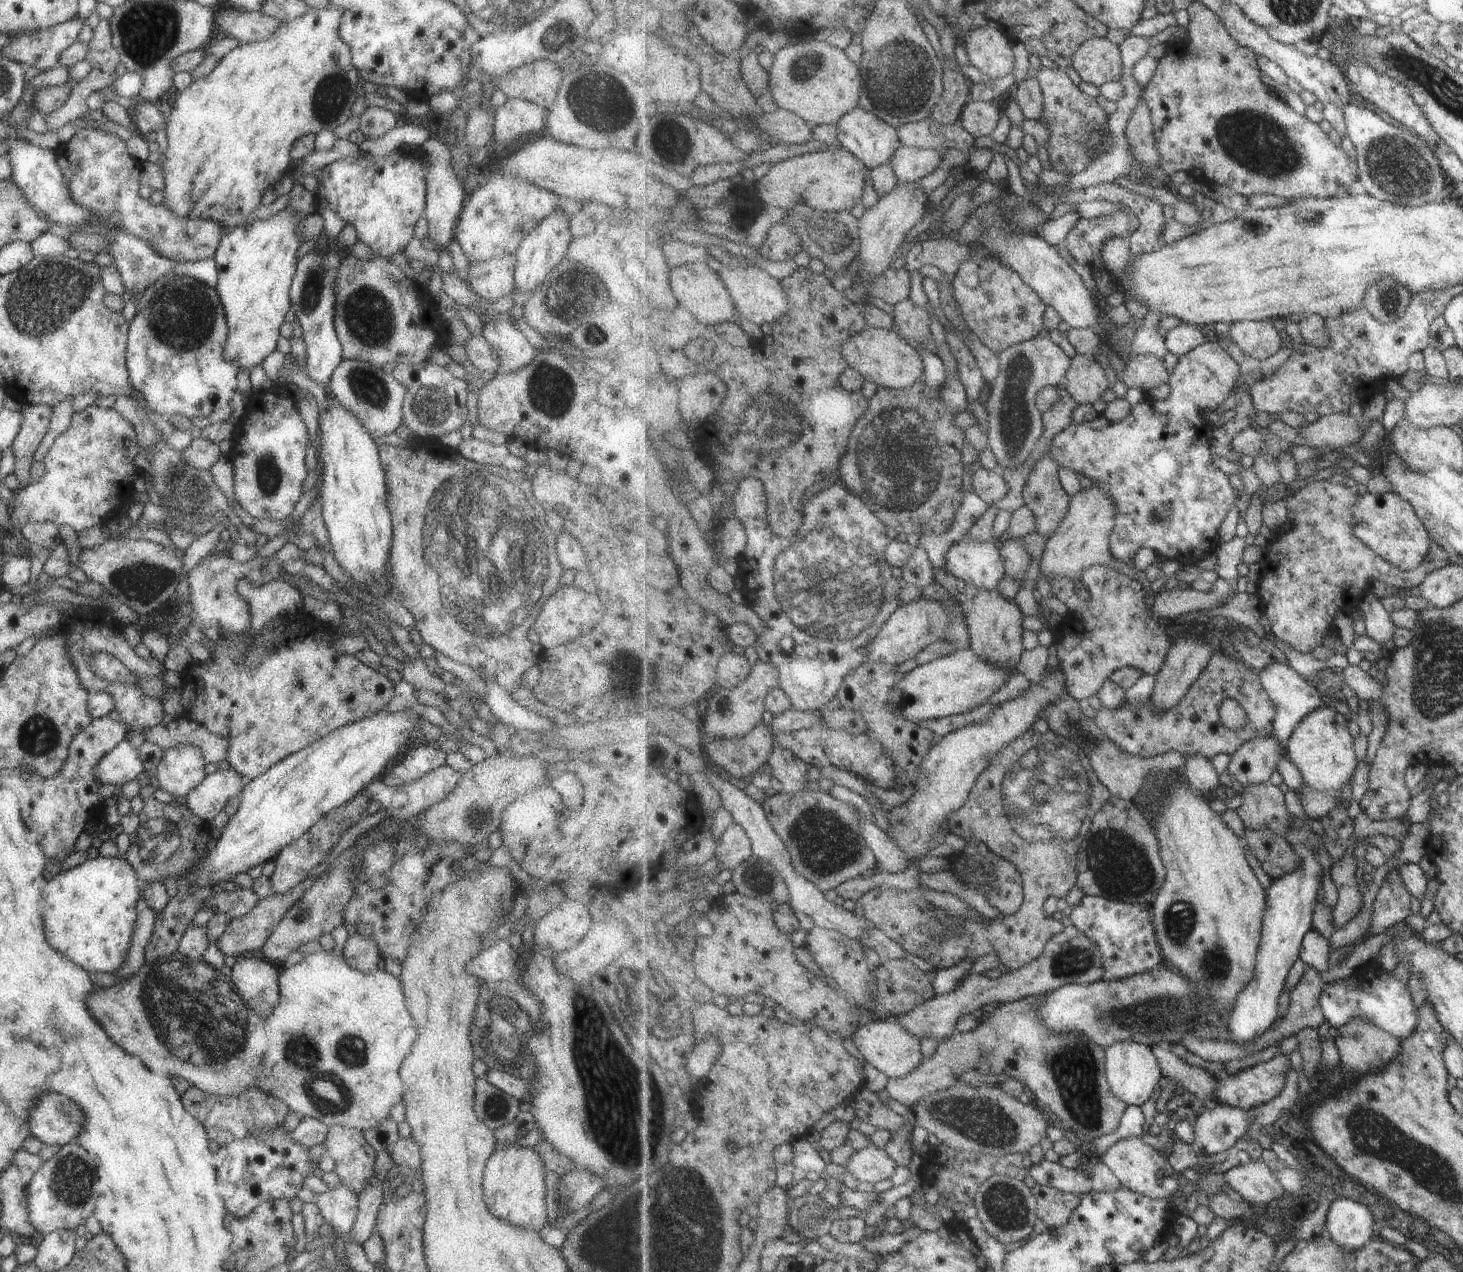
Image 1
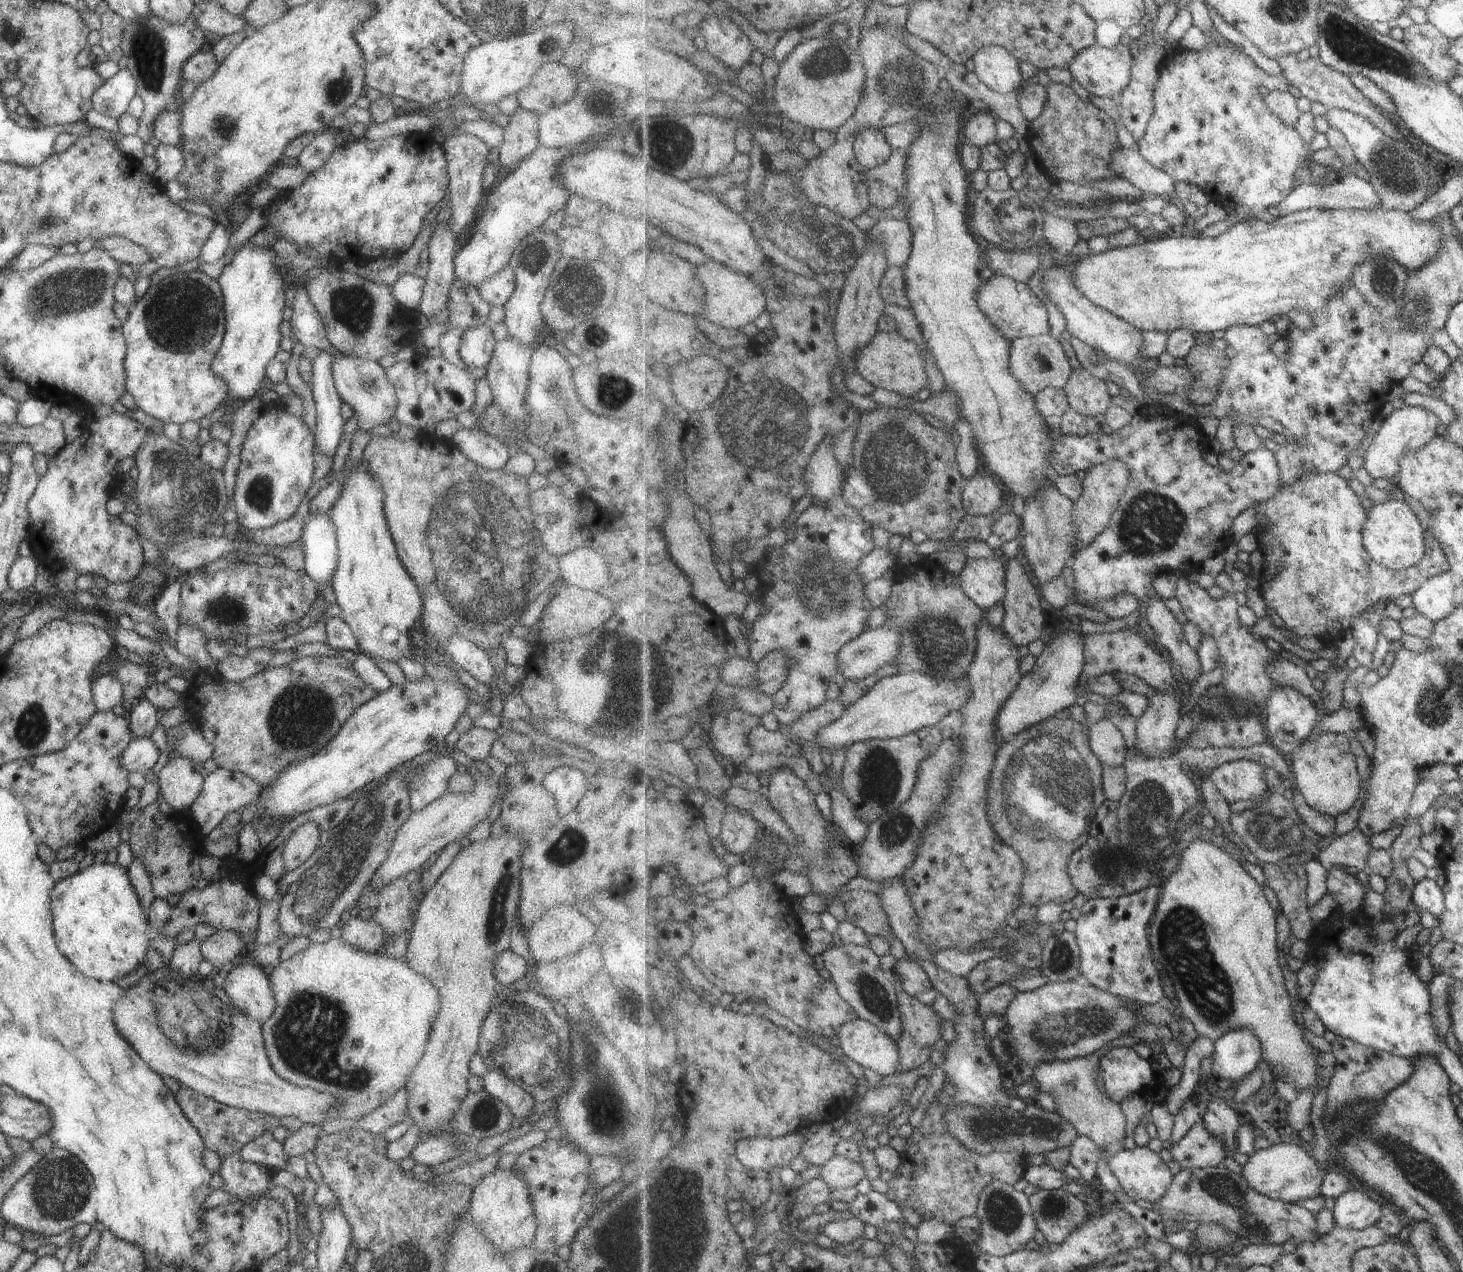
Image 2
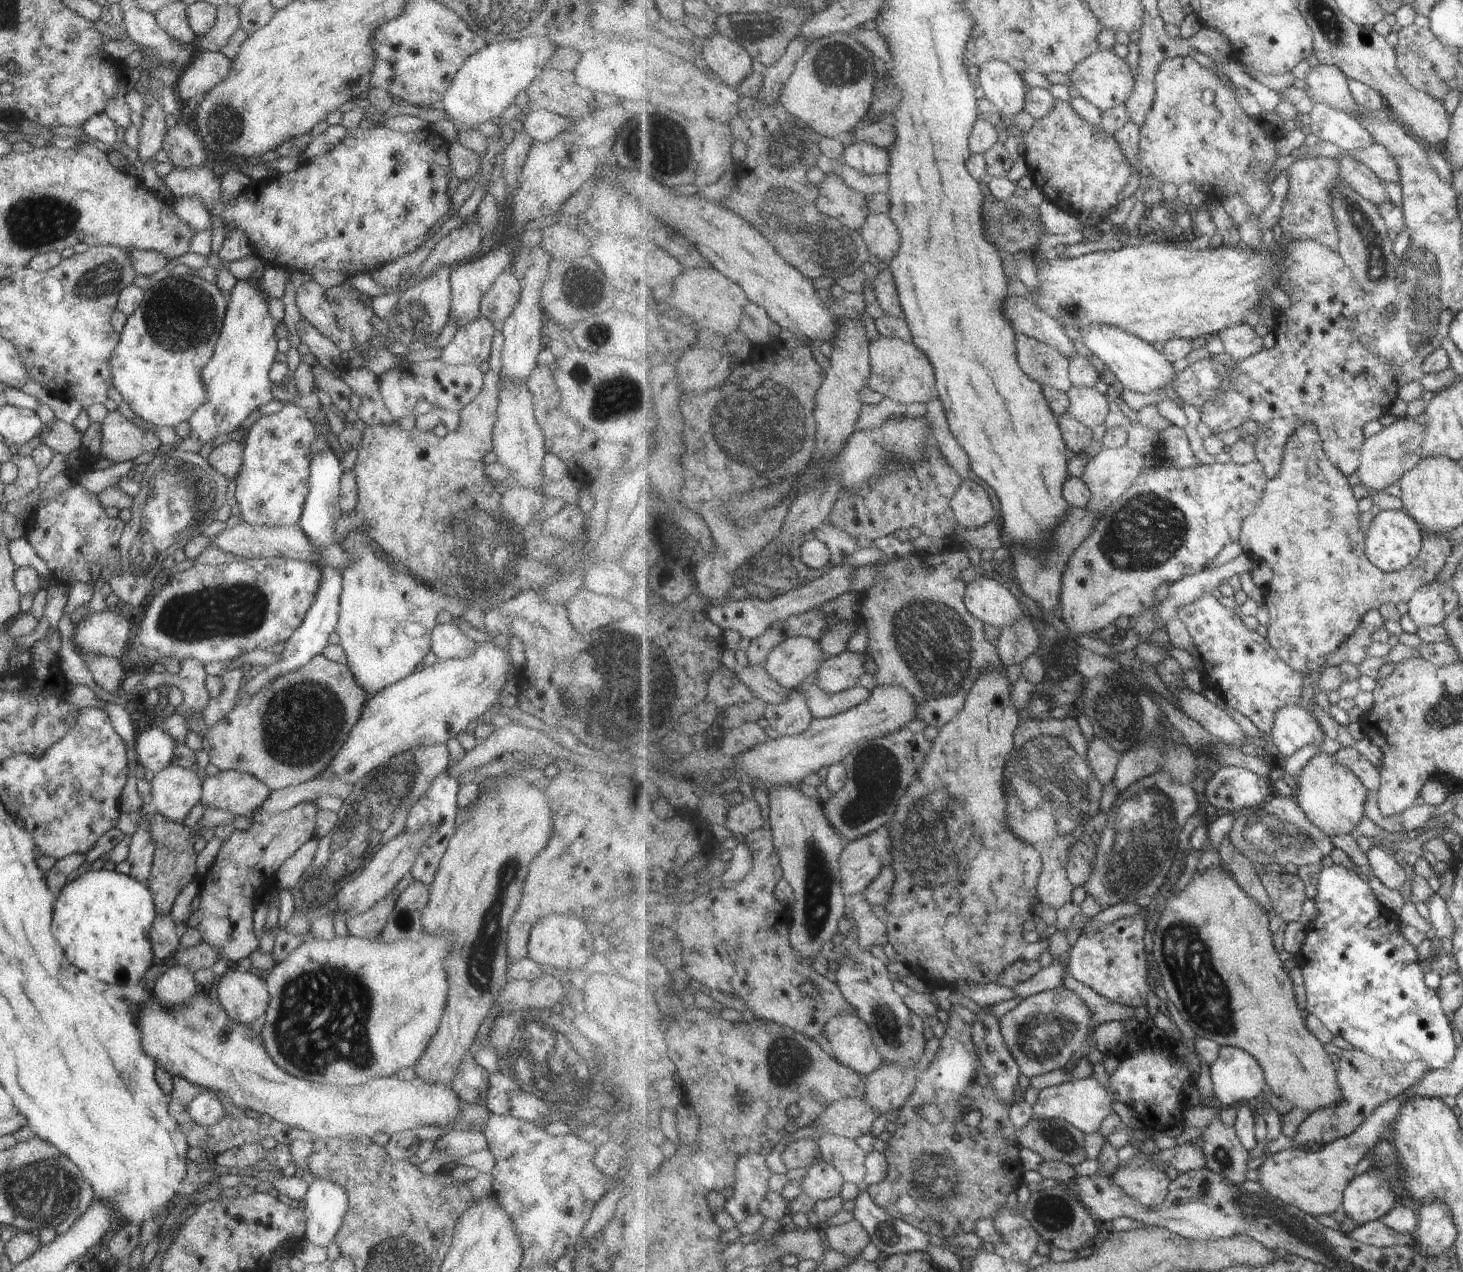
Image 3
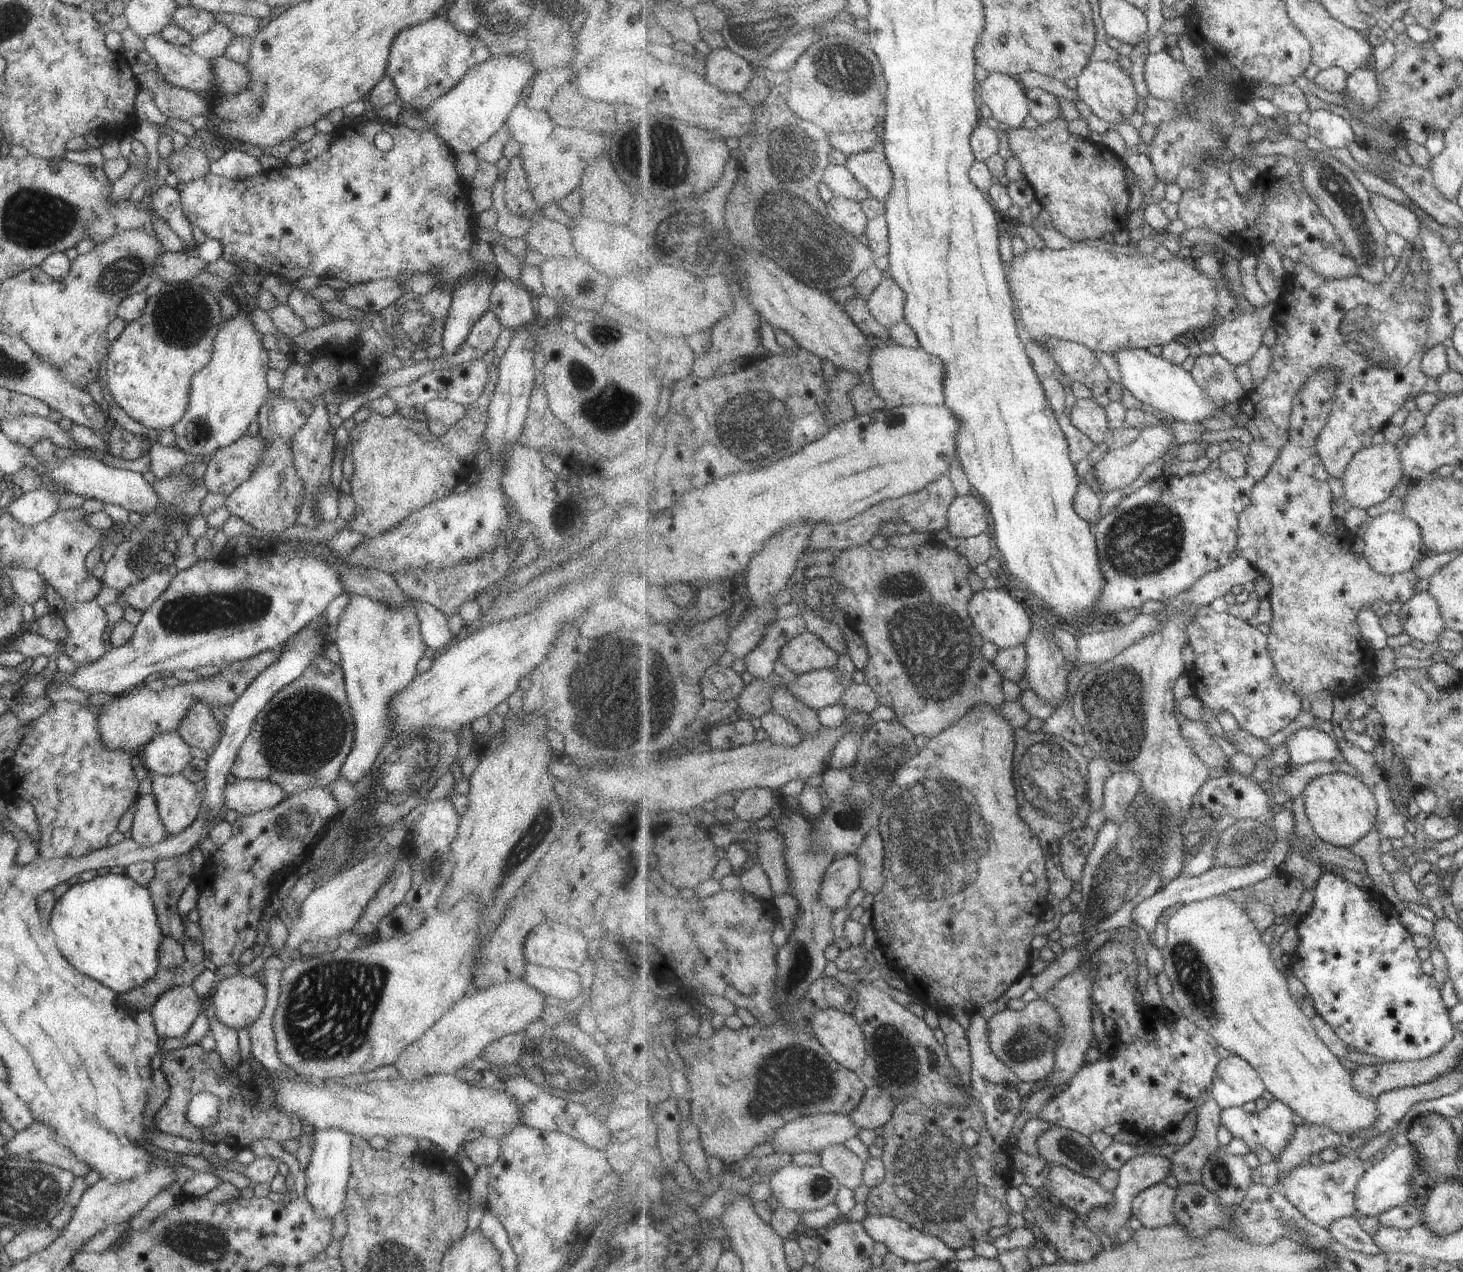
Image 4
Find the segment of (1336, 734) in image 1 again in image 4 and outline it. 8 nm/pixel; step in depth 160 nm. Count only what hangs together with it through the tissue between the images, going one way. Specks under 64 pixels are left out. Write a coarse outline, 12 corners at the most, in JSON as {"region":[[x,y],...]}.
{"region":[[1335,772],[1305,790],[1320,838],[1346,847],[1379,822],[1361,779]]}

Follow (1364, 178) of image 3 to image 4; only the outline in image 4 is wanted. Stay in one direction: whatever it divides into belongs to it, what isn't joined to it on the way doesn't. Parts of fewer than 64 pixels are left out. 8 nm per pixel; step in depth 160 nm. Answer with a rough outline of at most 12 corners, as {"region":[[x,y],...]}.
{"region":[[1384,194],[1371,201],[1389,232],[1408,240],[1421,231],[1419,216]]}

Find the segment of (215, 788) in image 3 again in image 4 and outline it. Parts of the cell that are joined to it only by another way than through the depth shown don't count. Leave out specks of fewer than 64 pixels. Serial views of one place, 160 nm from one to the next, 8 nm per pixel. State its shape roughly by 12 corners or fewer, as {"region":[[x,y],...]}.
{"region":[[269,780],[227,782],[227,810],[243,817],[274,808],[287,794]]}

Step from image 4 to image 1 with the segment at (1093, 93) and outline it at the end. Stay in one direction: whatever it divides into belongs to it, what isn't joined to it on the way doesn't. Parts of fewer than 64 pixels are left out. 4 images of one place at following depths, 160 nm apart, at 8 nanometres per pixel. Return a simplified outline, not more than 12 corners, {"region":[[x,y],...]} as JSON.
{"region":[[1084,43],[1073,67],[1098,87],[1123,77],[1121,45]]}

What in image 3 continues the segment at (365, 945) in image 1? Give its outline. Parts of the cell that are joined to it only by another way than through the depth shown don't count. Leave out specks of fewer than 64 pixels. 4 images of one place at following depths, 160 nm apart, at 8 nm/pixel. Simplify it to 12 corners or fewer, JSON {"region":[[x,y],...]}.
{"region":[[398,895],[347,918],[350,935],[377,939]]}

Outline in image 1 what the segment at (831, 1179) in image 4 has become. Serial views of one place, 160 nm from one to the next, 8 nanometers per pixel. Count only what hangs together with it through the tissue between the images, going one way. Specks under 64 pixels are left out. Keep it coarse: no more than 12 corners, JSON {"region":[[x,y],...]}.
{"region":[[873,1144],[844,1165],[874,1185],[891,1179],[899,1166],[885,1148]]}

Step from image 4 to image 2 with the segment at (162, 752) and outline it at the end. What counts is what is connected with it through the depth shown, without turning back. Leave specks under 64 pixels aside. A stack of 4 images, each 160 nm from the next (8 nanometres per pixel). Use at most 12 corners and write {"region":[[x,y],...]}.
{"region":[[134,737],[120,757],[121,768],[145,774],[160,750],[151,739]]}

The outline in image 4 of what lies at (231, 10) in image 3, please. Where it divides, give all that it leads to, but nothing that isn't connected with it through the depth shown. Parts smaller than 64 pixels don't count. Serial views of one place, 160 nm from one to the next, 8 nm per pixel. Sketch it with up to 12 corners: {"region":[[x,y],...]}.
{"region":[[216,23],[193,38],[189,47],[209,61],[223,55],[233,37]]}

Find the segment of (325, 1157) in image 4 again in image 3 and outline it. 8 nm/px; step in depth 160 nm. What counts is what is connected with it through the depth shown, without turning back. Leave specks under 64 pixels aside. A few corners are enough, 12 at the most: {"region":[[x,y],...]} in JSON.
{"region":[[315,1178],[302,1203],[304,1238],[335,1241],[349,1194]]}

